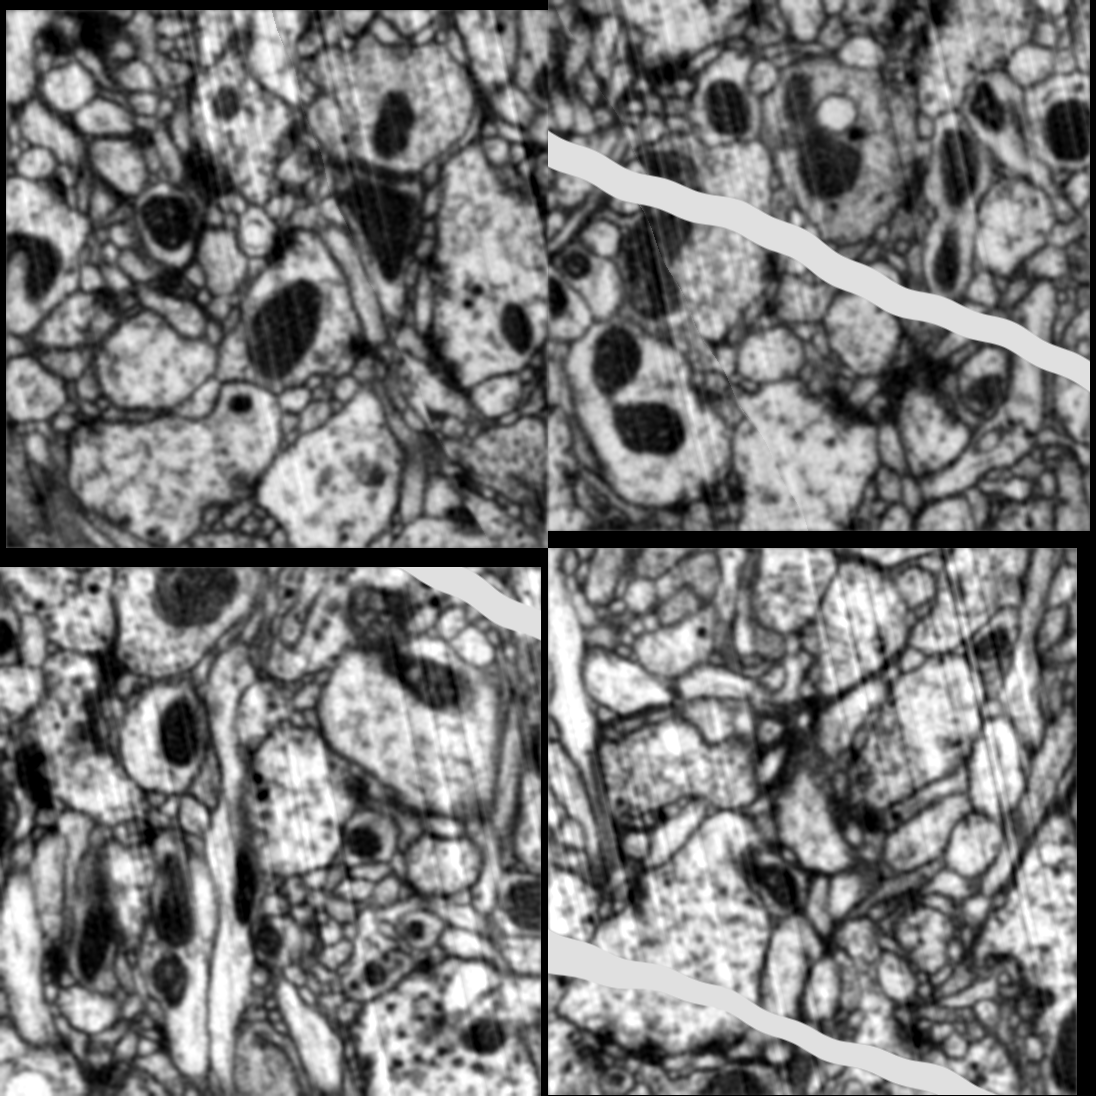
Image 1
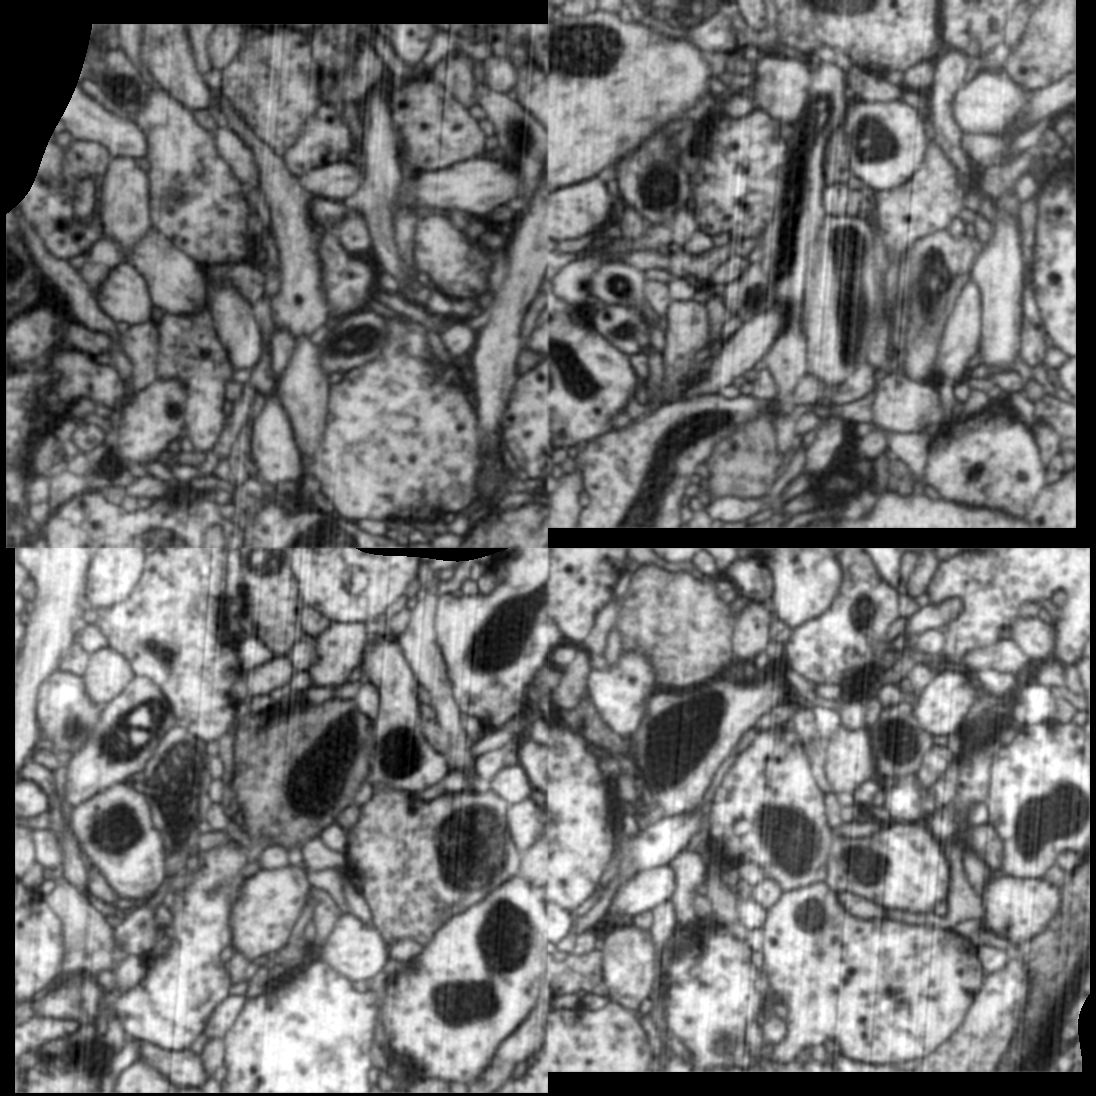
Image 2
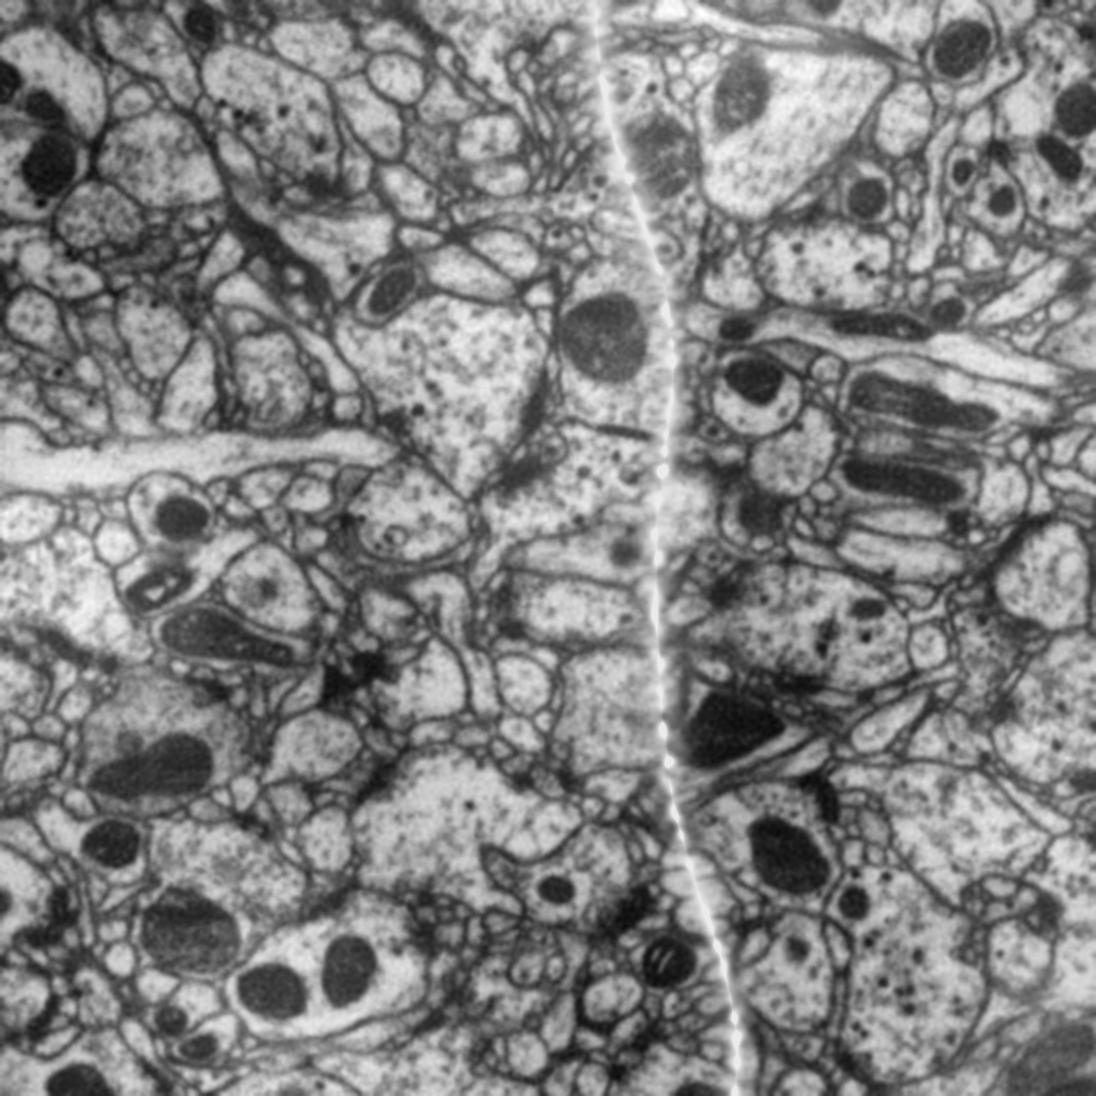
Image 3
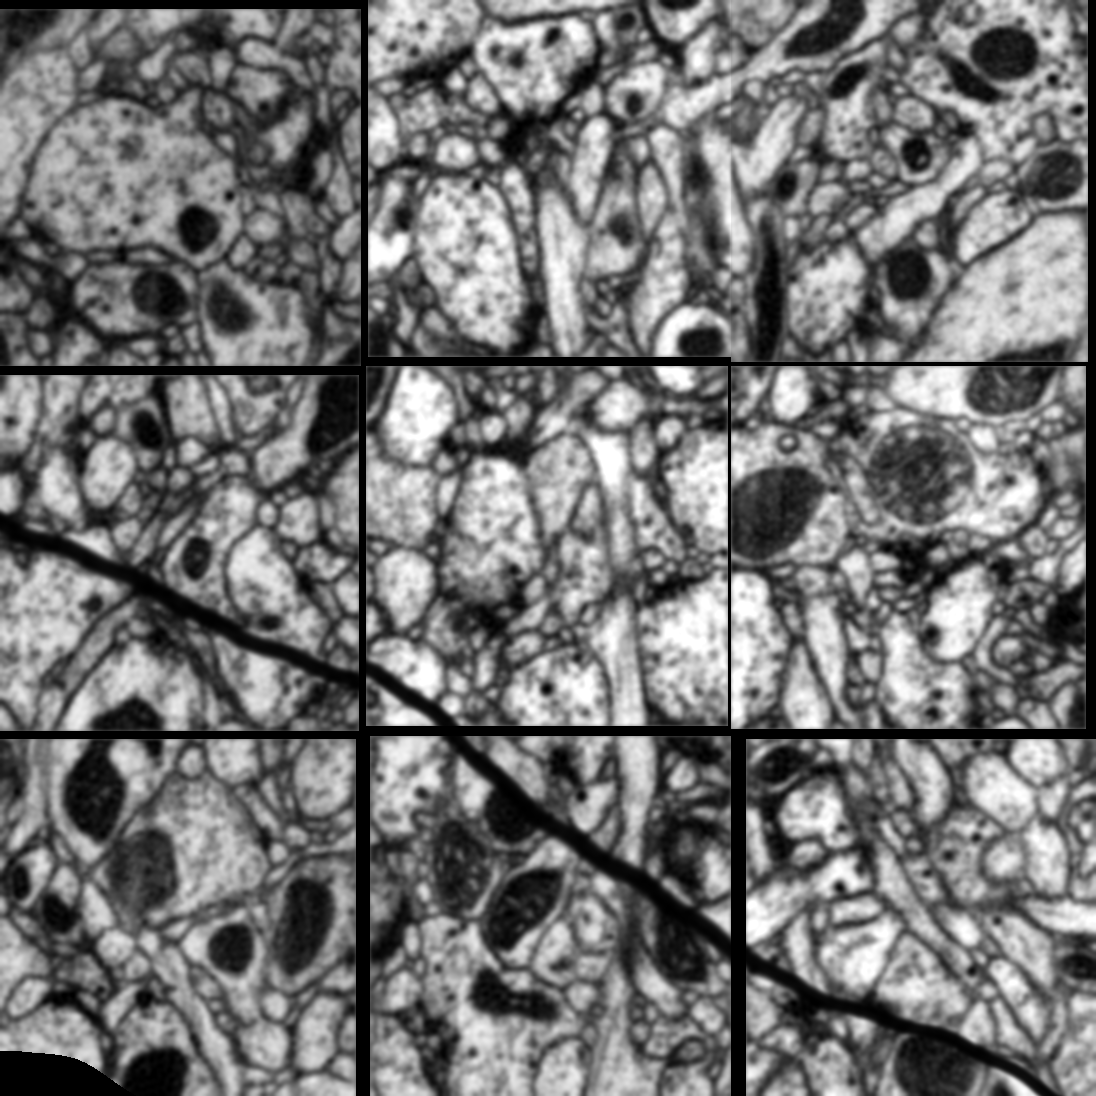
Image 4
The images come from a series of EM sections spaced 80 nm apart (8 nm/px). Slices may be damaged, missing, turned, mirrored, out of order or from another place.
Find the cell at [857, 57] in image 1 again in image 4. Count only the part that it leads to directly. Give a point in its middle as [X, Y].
[402, 989]

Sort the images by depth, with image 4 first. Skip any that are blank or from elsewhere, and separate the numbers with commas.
4, 2, 3, 1

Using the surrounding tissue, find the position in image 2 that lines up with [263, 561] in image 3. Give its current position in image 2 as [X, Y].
[92, 817]

